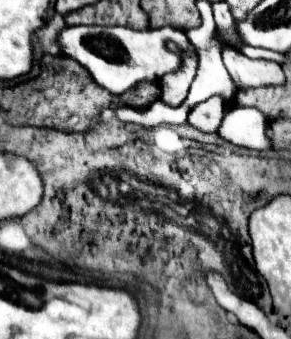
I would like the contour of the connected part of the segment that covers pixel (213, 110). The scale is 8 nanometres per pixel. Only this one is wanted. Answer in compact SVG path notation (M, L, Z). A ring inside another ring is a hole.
M218 96L196 104L188 116L188 124L198 128L200 132L218 132L220 122L222 120L218 118Z

